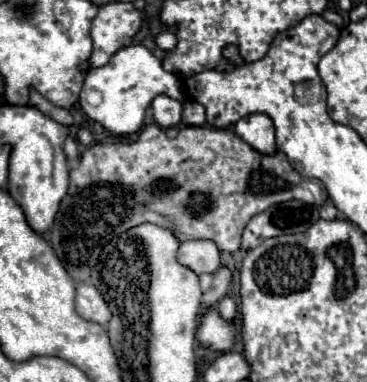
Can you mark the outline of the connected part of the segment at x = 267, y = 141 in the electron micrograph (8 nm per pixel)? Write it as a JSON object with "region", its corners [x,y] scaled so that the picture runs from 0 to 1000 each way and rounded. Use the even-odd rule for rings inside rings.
{"region":[[[676,298],[643,319],[643,351],[665,356],[687,387],[708,387],[708,398],[741,398],[752,387],[747,366],[747,325],[730,298]]]}

